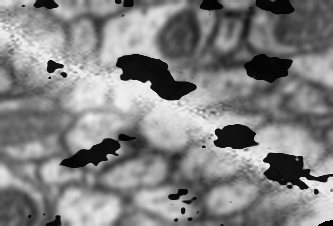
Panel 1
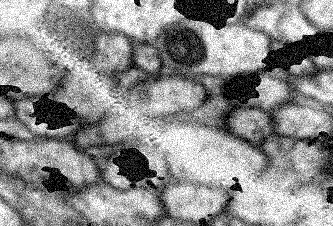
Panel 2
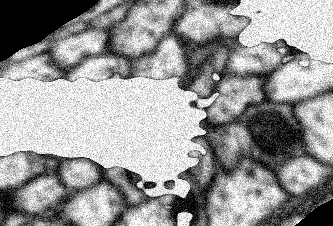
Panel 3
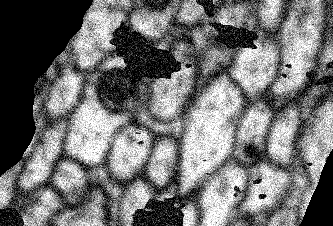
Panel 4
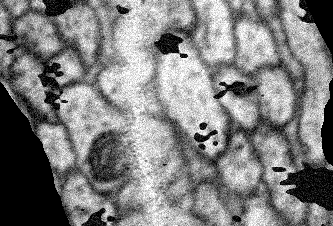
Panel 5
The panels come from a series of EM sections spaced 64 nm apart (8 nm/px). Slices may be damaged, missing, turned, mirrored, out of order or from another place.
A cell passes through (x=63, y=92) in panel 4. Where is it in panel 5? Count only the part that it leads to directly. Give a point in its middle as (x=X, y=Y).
(x=56, y=145)

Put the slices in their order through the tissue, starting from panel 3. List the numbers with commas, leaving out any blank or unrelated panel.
3, 2, 5, 4, 1

